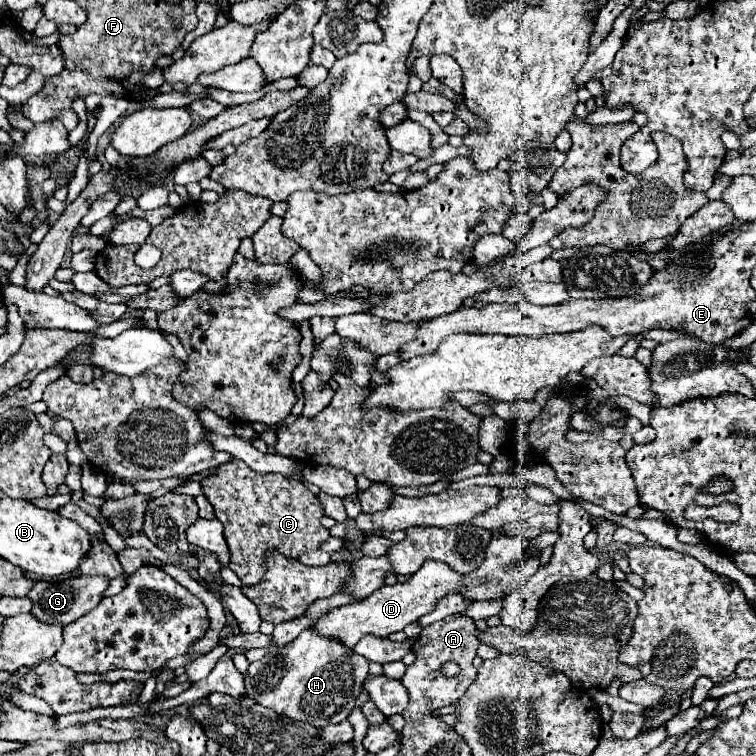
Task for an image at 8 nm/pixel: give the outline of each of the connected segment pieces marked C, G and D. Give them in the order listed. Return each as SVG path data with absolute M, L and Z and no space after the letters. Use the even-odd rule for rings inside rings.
M232 459L220 465L218 473L202 481L204 495L214 505L216 519L224 525L224 535L230 547L230 569L244 585L262 581L264 553L276 549L290 559L298 559L310 549L320 549L328 541L330 531L320 523L324 507L300 481L288 481L280 473L252 473L244 461Z
M70 577L64 581L36 581L28 597L34 601L32 613L44 623L68 625L78 617L90 613L100 601L110 581L106 577Z
M428 559L406 583L396 583L394 587L382 585L370 597L366 597L364 601L332 609L314 627L322 635L340 639L342 643L346 643L346 647L352 649L364 635L388 637L394 631L402 631L406 625L418 621L422 615L434 611L436 603L442 597L446 597L450 593L458 593L460 589L464 589L468 585L480 585L480 581L472 581L468 575L456 573L454 569L450 569L450 565L444 565L442 561Z

